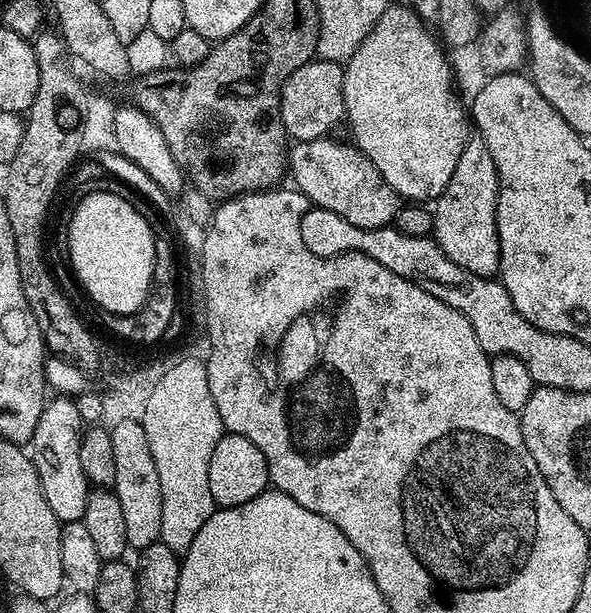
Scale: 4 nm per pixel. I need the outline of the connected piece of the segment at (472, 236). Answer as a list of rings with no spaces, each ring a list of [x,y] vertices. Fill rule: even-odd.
[[[479,134],[470,135],[464,146],[464,152],[459,156],[455,171],[451,174],[451,182],[443,190],[443,194],[437,197],[432,207],[433,214],[433,239],[443,250],[444,254],[451,258],[456,265],[463,266],[476,276],[492,279],[498,275],[501,267],[501,247],[498,240],[497,228],[497,204],[498,204],[498,171],[495,170],[494,159],[487,149],[486,140]]]

